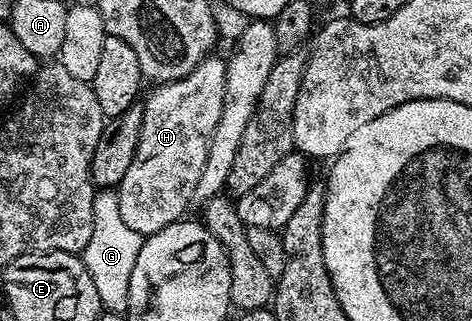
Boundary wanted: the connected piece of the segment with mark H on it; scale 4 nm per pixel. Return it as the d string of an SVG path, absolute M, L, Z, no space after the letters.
M216 55L202 59L190 74L165 84L158 84L154 93L143 101L143 127L139 135L139 145L135 151L135 159L131 159L131 167L127 167L127 175L123 175L121 184L115 192L119 199L119 215L123 215L123 223L131 227L131 231L142 235L150 235L162 231L169 224L175 224L186 216L185 208L193 201L195 183L203 173L203 163L207 163L209 140L219 123L219 115L223 111L225 98L225 66Z

